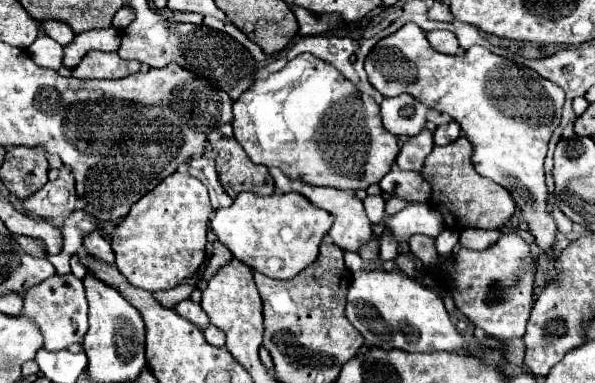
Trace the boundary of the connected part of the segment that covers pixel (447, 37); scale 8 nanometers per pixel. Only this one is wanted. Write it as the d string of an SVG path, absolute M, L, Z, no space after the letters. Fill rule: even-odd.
M435 30L435 32L429 32L427 34L427 40L429 44L441 52L441 54L459 54L461 48L459 48L459 42L457 42L457 36L449 30Z

